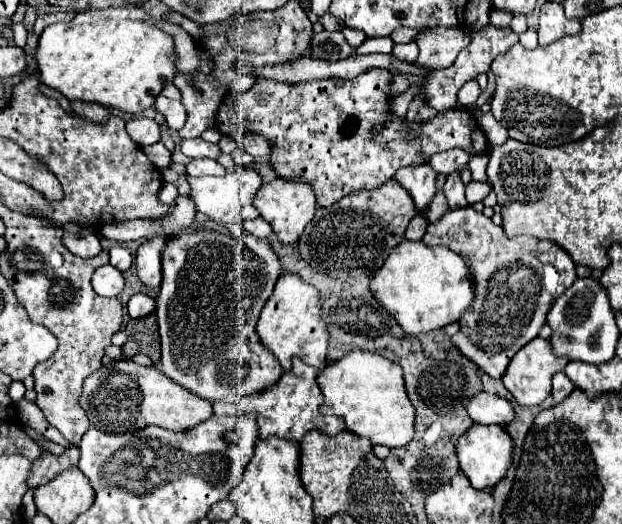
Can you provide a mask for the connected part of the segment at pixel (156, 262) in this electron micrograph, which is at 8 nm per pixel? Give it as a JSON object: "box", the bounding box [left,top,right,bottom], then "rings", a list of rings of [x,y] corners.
{"box":[135,236,165,288],"rings":[[[155,236],[153,240],[147,240],[139,246],[135,256],[137,276],[143,282],[143,286],[157,288],[161,282],[161,250],[165,246],[165,236]]]}

